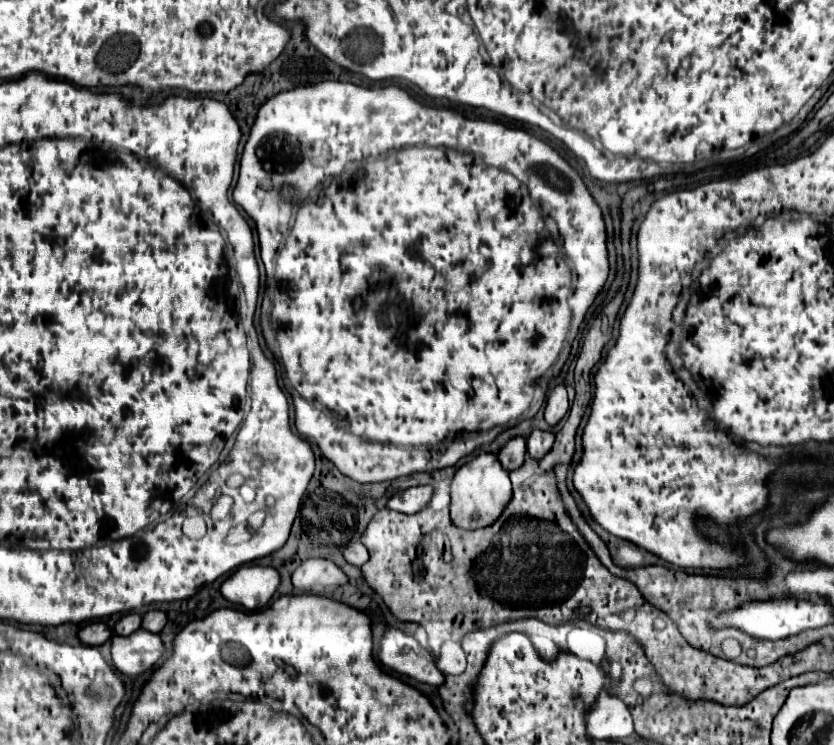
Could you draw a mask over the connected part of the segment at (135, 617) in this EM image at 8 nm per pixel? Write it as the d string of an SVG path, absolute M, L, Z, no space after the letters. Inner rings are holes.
M130 612L130 614L124 614L116 626L114 626L114 632L118 636L130 636L134 630L138 630L142 624L142 616L138 612Z

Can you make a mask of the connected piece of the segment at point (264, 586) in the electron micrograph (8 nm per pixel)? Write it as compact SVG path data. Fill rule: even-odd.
M242 566L220 586L222 596L246 610L264 608L274 596L280 576L270 566Z

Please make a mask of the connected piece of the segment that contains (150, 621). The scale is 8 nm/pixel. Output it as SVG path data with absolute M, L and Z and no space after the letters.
M150 610L150 612L144 614L144 624L142 624L144 630L158 634L164 626L166 626L166 614L164 614L164 612L160 612L160 610Z

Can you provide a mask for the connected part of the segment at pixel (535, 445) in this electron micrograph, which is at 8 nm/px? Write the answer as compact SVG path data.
M534 430L526 442L528 446L528 456L534 460L544 458L544 454L550 452L554 444L554 434L552 432L542 432L542 430Z

